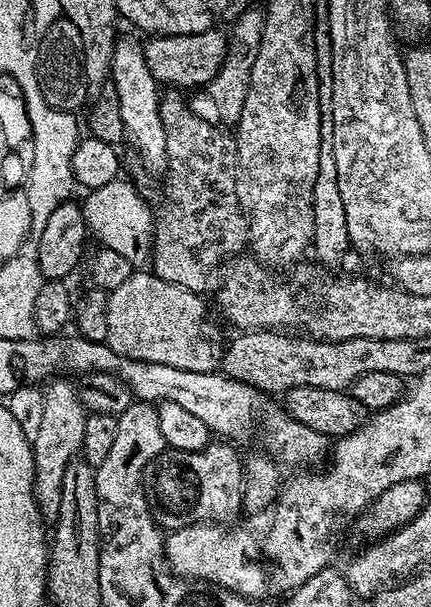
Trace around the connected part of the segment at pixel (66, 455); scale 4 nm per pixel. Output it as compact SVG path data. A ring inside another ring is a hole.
M54 378L45 385L44 414L32 437L34 445L34 497L43 521L53 522L60 514L60 492L64 490L64 470L81 453L87 411L70 378Z

